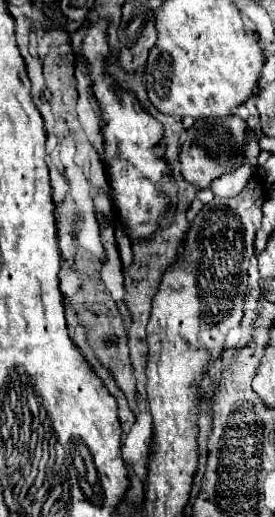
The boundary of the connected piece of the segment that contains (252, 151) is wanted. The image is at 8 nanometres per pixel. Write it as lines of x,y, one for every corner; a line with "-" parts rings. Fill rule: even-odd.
247,135
247,141
245,141
245,161
249,163
249,165
257,165
257,157
259,157
259,143
257,143
257,139
255,139
255,135

